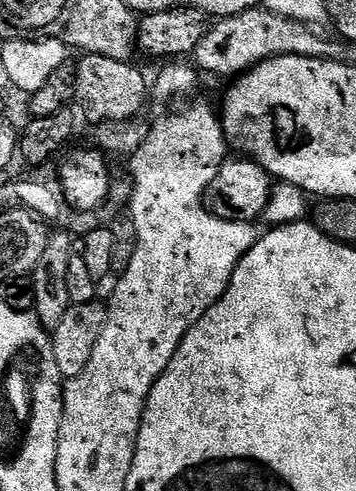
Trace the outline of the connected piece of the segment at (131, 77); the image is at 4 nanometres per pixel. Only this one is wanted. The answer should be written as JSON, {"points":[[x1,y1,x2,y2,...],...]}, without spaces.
{"points":[[85,54,79,64,75,64,75,102,80,103,86,118,92,125,105,123,127,123,135,120,136,115,144,107,148,99,150,83,144,80,144,75,131,62,106,57,105,55]]}

